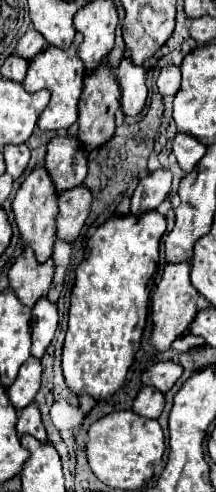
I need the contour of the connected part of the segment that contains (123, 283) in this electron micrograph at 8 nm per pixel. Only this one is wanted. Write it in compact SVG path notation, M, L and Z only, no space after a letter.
M158 168L144 176L134 194L132 212L106 220L88 240L88 254L76 266L74 288L70 294L68 330L62 352L62 370L68 388L74 394L90 394L92 398L110 398L126 380L126 372L140 348L140 338L146 326L150 288L158 266L160 238L166 232L166 218L156 212L162 200L168 198L172 172Z

